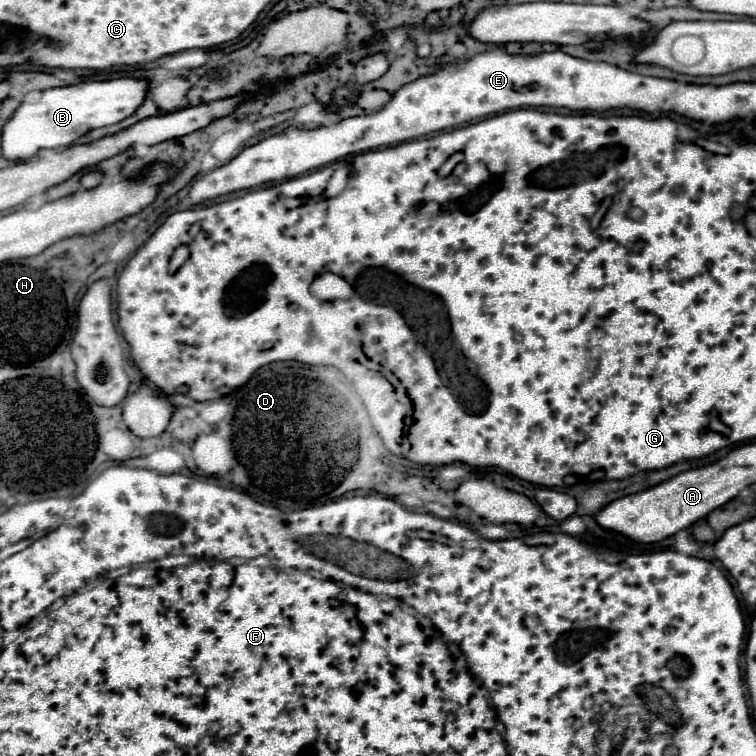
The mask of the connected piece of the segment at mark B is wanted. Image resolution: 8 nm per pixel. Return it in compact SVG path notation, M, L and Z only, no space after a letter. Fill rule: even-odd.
M117 77L117 79L107 79L107 81L83 81L77 85L65 85L65 87L53 87L41 93L41 99L35 103L23 103L13 117L7 121L3 127L3 157L9 161L21 161L21 159L31 159L39 149L57 149L75 143L81 135L85 135L91 129L97 127L107 127L113 123L119 123L133 115L141 103L145 101L149 89L147 79L133 79L133 77Z

